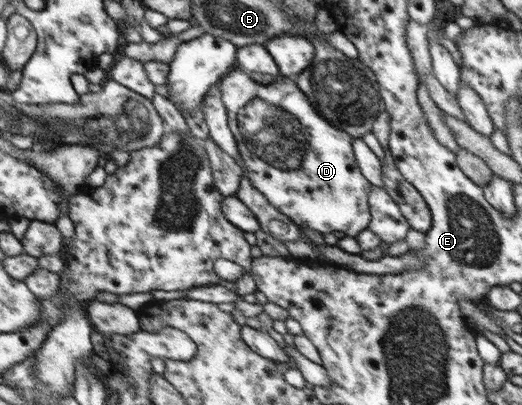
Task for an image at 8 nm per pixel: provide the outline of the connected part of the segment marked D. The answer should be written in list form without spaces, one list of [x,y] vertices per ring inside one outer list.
[[[234,67],[219,81],[229,128],[237,141],[241,160],[245,163],[245,175],[276,209],[297,226],[309,227],[321,234],[336,233],[355,238],[368,227],[371,220],[368,198],[372,185],[356,163],[353,137],[326,122],[306,94],[294,83],[294,79],[283,76],[268,85],[262,85],[240,67]]]

